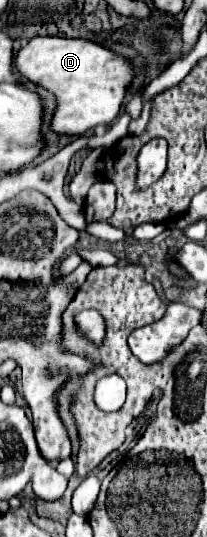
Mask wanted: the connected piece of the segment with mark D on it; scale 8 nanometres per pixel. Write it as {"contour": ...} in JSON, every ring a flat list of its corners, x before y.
{"contour":[[36,36,18,52,16,68,34,84,56,94,58,108,52,128,60,134,84,134,98,124,110,124,130,94,134,64,110,48,86,38]]}

